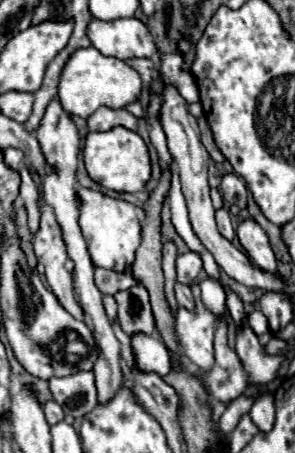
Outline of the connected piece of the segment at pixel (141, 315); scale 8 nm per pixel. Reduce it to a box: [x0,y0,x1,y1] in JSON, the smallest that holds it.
[114,285,156,335]

